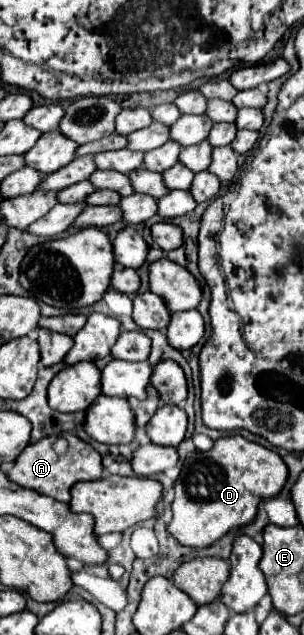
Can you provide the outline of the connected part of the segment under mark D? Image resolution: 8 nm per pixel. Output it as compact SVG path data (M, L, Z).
M239 434L223 436L215 442L215 446L209 452L195 452L191 458L185 460L181 474L173 488L175 490L175 500L171 504L173 520L169 522L167 530L183 546L207 548L213 542L217 542L221 536L225 536L229 530L251 524L257 518L259 504L265 498L277 496L283 490L285 482L287 482L287 466L277 452L273 452L257 442L249 442Z

